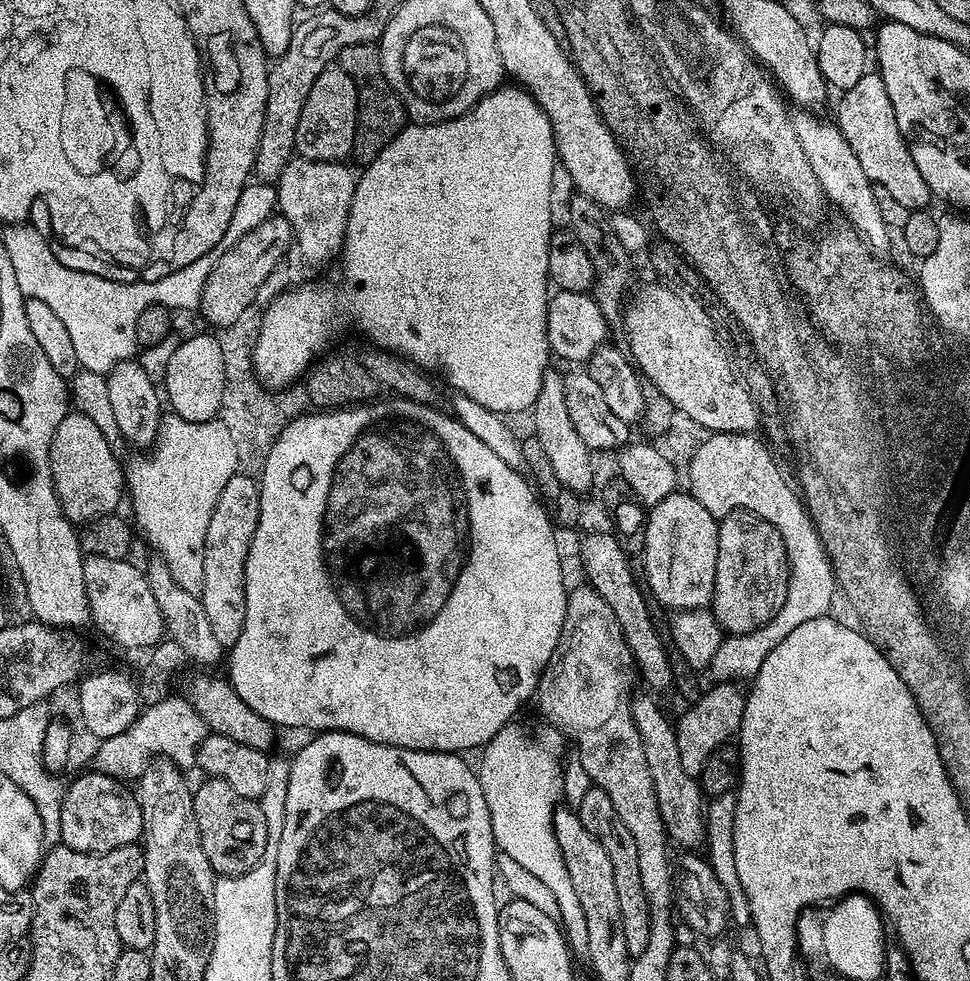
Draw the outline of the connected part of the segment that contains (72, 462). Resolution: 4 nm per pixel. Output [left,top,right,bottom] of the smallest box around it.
[48,410,126,526]

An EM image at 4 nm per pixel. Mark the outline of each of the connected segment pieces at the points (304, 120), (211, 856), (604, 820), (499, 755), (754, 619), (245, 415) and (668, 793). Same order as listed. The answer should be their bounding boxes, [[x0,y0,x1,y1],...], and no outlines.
[[295,62,359,162],[192,778,266,877],[574,787,650,958],[478,726,586,929],[710,512,788,636],[215,303,273,477],[631,692,706,844]]

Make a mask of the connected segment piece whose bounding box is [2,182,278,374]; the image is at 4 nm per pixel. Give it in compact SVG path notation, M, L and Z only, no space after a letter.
M250 182L244 187L242 195L238 198L238 203L234 206L234 218L230 222L222 242L218 242L218 246L214 250L210 250L210 254L202 254L202 258L190 262L190 266L173 268L170 274L157 280L138 278L129 284L125 284L123 280L102 278L98 274L86 274L82 270L70 270L66 266L62 266L62 262L58 262L58 258L54 258L52 244L42 234L38 234L36 228L24 222L7 225L3 229L2 243L6 246L10 266L14 266L14 278L18 282L21 294L30 300L46 302L46 306L50 306L50 310L54 310L54 315L60 319L62 326L66 326L66 331L70 333L70 343L73 344L74 350L78 354L80 368L86 372L107 374L114 370L114 366L118 366L124 360L133 359L137 355L134 322L138 322L138 314L142 314L142 310L146 310L146 306L161 304L169 310L177 310L176 308L199 309L202 286L206 286L206 278L210 278L210 272L214 270L214 266L218 266L218 258L222 258L222 254L226 254L226 250L230 250L230 246L234 246L234 242L238 242L238 238L242 238L242 234L250 234L250 230L254 230L254 226L266 222L266 218L270 218L277 208L276 184Z

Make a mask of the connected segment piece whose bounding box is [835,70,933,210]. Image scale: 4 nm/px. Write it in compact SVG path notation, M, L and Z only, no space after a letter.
M872 70L864 73L862 78L858 78L858 82L855 86L843 89L842 95L844 96L840 100L840 109L836 112L835 123L838 125L840 132L846 138L846 142L850 142L850 150L854 150L854 158L858 158L858 162L862 162L862 170L866 170L866 178L870 178L873 184L879 184L887 189L891 197L898 203L902 203L904 206L911 210L924 210L929 207L928 200L933 199L932 191L926 186L926 178L922 178L922 173L918 171L918 166L914 166L914 158L910 154L908 149L908 143L904 141L904 135L902 130L898 130L898 118L894 118L894 106L890 106L890 94L886 94L886 82L882 82L882 78Z

